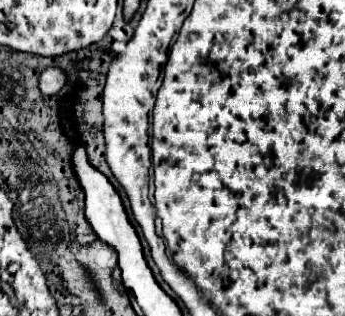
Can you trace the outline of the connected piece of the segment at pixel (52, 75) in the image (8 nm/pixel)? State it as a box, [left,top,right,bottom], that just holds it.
[39,67,67,97]

